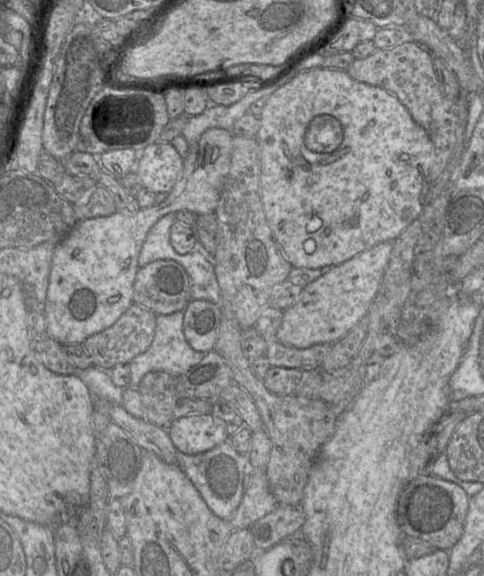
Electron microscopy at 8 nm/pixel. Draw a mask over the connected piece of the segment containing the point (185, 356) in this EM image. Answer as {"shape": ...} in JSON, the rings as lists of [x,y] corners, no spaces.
{"shape":[[[184,310],[171,314],[156,315],[154,338],[149,348],[135,356],[129,362],[131,388],[137,388],[143,377],[149,372],[163,371],[173,376],[180,376],[197,365],[206,353],[195,351],[187,342],[183,332]]]}

